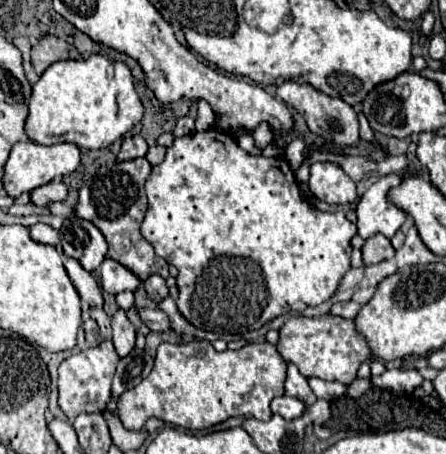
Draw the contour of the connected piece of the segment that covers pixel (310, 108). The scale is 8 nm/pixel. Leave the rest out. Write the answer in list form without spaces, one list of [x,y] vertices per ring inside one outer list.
[[[296,82],[280,84],[276,94],[286,104],[294,106],[306,118],[310,132],[314,132],[326,140],[332,140],[338,146],[358,146],[360,136],[358,136],[356,110],[352,106],[348,106],[346,102],[340,102],[340,98],[328,98],[326,94],[320,94],[318,90],[312,90],[312,86],[296,86]]]

